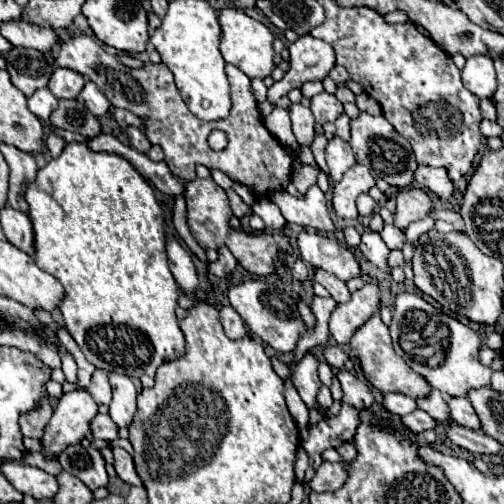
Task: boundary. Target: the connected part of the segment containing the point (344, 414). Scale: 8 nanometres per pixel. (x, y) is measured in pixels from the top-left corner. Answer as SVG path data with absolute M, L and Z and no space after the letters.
M342 404L342 410L338 416L324 418L310 428L310 436L302 442L302 448L310 458L306 482L314 476L316 468L322 464L322 452L326 448L340 448L344 442L352 440L358 426L360 426L360 410L354 406Z

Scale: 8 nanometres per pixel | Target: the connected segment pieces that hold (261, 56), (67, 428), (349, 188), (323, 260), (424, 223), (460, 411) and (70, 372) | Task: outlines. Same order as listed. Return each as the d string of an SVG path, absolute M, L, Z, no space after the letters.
M224 8L220 12L220 26L222 26L220 50L226 62L238 66L248 78L264 80L266 76L272 74L272 70L276 68L276 62L274 62L274 38L276 36L268 26L246 16L238 8Z
M76 390L64 394L44 428L42 454L46 460L58 458L68 446L80 444L90 430L92 418L98 414L98 404L92 400L88 390Z
M356 164L350 168L344 178L334 186L334 210L338 218L358 218L356 210L356 198L360 194L368 194L368 190L376 186L376 180L372 178L370 170L364 168L362 164Z
M302 230L296 238L296 248L300 250L304 262L312 264L314 268L322 268L330 274L336 274L344 282L354 276L360 276L360 266L354 254L332 238Z
M430 214L423 220L410 224L405 231L406 243L410 243L416 247L418 245L419 237L434 228L435 219L436 218L433 216L433 214Z
M448 398L452 420L460 426L466 426L470 430L480 430L480 418L474 412L468 398Z
M60 350L60 356L62 356L62 370L64 370L66 380L68 382L76 382L76 362L74 362L74 356L68 350Z

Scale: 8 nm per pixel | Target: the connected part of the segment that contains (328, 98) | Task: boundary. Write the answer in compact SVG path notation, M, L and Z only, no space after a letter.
M322 92L322 94L314 96L312 104L310 104L310 110L312 110L312 114L314 114L314 118L316 118L318 124L334 122L344 112L340 100L336 96L328 94L328 92Z

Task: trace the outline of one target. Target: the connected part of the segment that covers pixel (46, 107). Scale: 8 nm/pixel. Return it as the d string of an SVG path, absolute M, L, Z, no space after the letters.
M40 88L40 90L36 90L36 92L28 98L28 108L30 108L30 112L34 112L40 120L48 120L50 114L58 108L58 98L54 98L48 88Z

